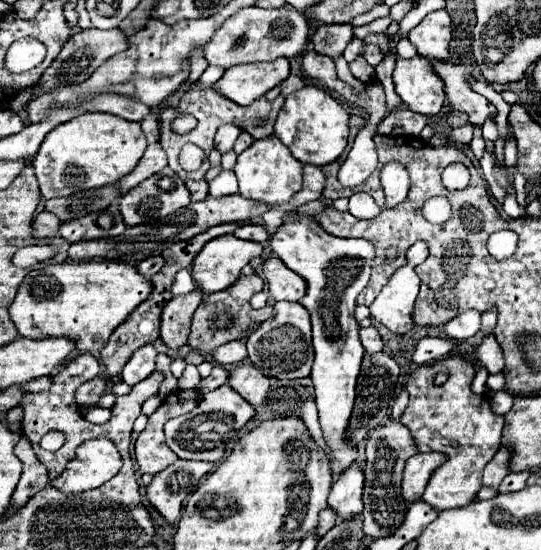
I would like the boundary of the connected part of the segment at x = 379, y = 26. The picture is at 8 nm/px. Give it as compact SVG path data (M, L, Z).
M378 18L378 20L374 20L372 24L354 28L354 36L356 36L356 38L364 38L364 36L368 36L368 34L386 34L390 22L392 22L390 18Z

